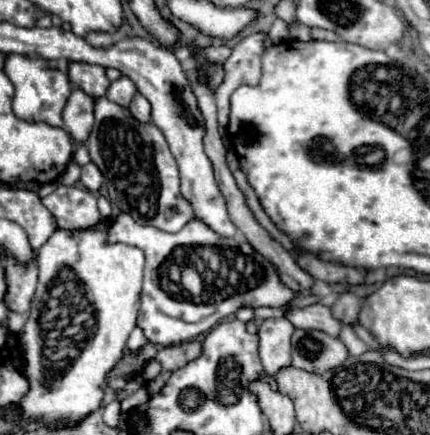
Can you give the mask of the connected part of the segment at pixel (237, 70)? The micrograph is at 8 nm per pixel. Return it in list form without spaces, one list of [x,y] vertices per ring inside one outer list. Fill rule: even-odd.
[[[253,33],[247,35],[237,43],[231,57],[225,61],[225,81],[215,91],[217,99],[217,117],[219,117],[219,131],[225,135],[227,131],[227,115],[229,115],[229,99],[231,93],[239,85],[257,85],[261,77],[261,59],[267,51],[265,47],[267,33]]]

